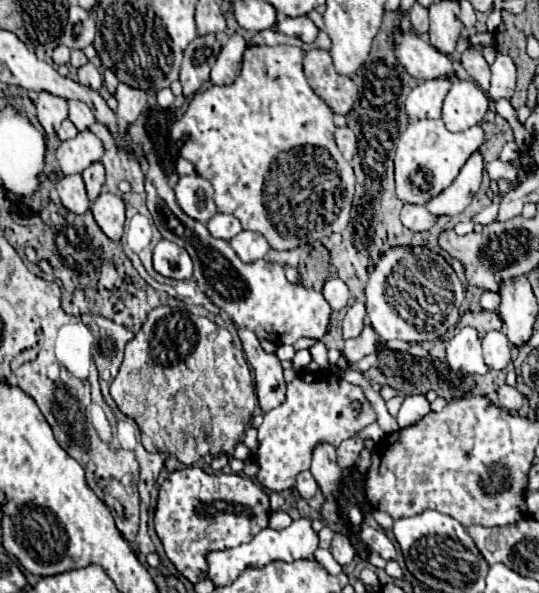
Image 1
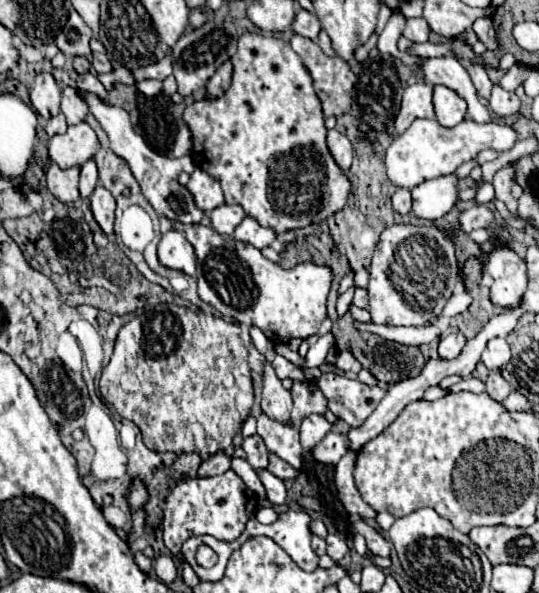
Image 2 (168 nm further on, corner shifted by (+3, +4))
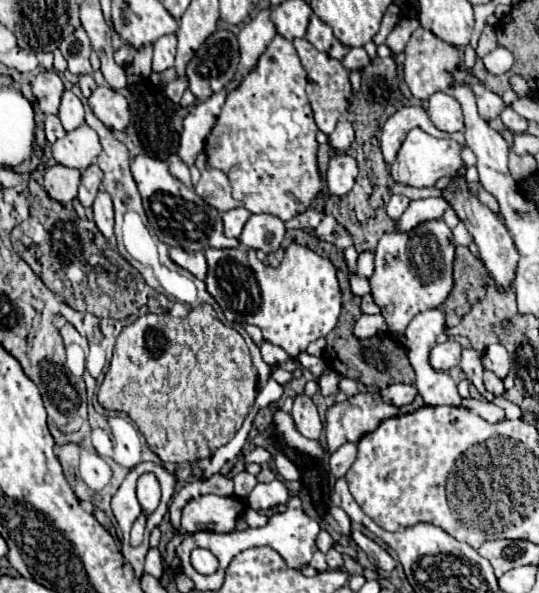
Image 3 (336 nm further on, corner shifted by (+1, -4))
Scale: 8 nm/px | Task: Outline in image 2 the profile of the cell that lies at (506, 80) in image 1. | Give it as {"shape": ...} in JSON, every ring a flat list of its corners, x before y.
{"shape":[[499,85,493,87,493,93,489,97,489,107,497,117,513,117,519,113,521,101,515,93,507,93]]}

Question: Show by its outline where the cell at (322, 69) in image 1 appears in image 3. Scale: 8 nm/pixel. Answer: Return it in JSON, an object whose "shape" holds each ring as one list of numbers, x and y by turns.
{"shape":[[295,39,293,45,295,45,297,55,299,55,299,59,301,59,301,63,307,71,307,95,309,95,309,101,311,101,315,123,325,135,331,135,335,131,337,121,347,111,349,99,353,95,351,81,349,81,349,71,341,65,341,61,331,59,323,51,317,51,307,39]]}

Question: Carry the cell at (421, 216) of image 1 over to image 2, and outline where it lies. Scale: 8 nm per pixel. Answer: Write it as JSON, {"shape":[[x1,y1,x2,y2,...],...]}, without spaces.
{"shape":[[399,187,399,189,393,193,391,201,393,201,393,209,395,209,397,213,407,215,407,213,411,211,411,193,409,193,409,189,401,189,401,187]]}

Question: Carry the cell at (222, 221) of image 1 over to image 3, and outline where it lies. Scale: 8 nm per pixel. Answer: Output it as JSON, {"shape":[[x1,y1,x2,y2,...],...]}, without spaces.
{"shape":[[237,207,237,209,231,209,231,211,225,211,223,213,223,233,225,237,239,237,247,219,249,219,249,211,245,207]]}

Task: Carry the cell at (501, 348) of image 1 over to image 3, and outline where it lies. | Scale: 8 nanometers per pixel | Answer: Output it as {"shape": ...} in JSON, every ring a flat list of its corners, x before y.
{"shape":[[491,343,485,353,483,353,483,367,487,371,493,371,499,379,505,379,507,377,511,366,512,358,507,353,507,349,499,343]]}

